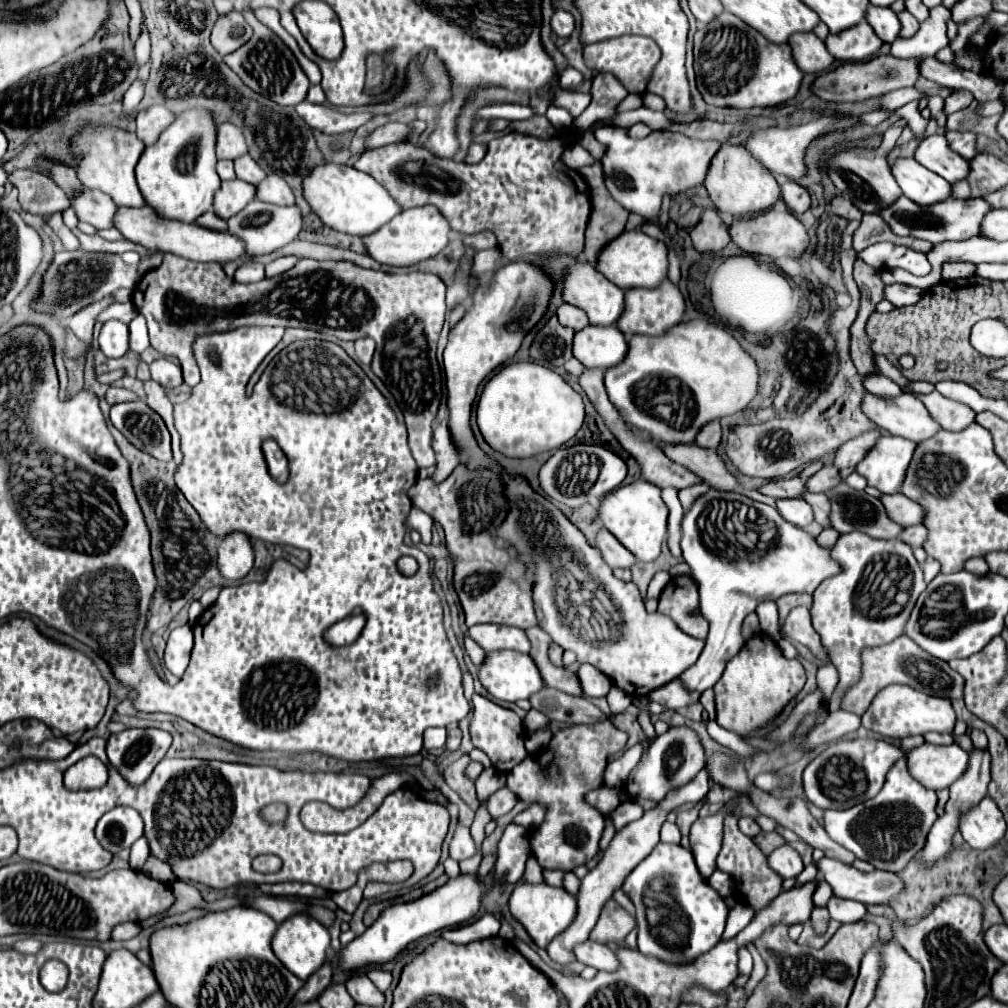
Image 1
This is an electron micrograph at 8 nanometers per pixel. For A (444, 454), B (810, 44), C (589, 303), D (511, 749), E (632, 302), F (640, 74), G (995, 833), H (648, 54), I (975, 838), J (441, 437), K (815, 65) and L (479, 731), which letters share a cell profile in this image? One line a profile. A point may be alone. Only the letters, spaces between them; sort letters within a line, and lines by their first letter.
A J
B K
C
D L
E
F H
G I

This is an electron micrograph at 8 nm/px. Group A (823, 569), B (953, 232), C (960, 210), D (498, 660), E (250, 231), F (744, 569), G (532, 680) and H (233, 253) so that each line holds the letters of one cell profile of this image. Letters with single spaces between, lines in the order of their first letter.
A F
B C
D G
E
H

